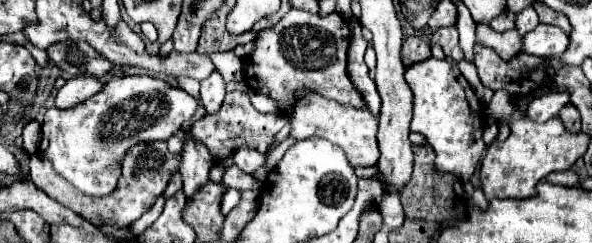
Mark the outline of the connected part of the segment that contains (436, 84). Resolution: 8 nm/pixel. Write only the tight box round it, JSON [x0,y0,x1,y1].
[405,57,485,181]

